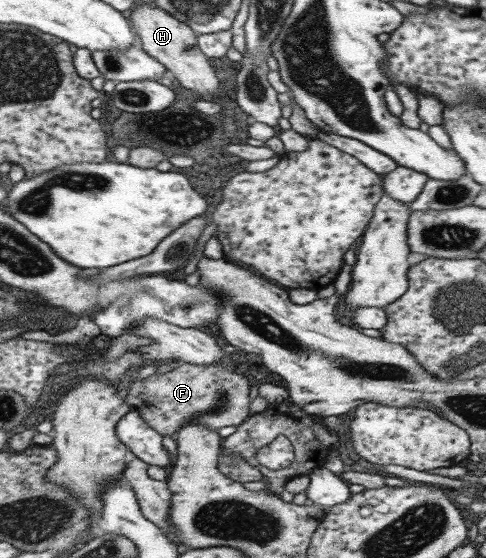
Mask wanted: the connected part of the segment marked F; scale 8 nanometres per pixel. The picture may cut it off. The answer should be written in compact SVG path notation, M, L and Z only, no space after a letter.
M231 360L215 364L190 364L184 362L164 374L150 375L144 380L131 380L123 399L132 411L136 411L158 434L169 435L175 440L175 432L181 424L192 421L202 423L213 431L224 426L237 427L248 413L249 384L236 373L238 364Z

